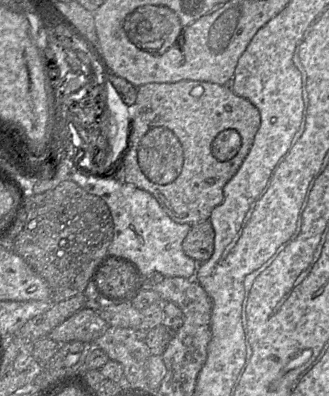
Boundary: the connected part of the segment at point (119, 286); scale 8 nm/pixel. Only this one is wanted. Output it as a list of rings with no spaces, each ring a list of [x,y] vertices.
[[[108,256],[98,265],[93,280],[98,291],[109,296],[123,296],[136,291],[140,275],[119,256]]]

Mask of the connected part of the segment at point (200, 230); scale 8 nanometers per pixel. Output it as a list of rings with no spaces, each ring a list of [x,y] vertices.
[[[210,220],[192,225],[183,241],[183,250],[197,263],[208,261],[214,252],[215,231]]]

